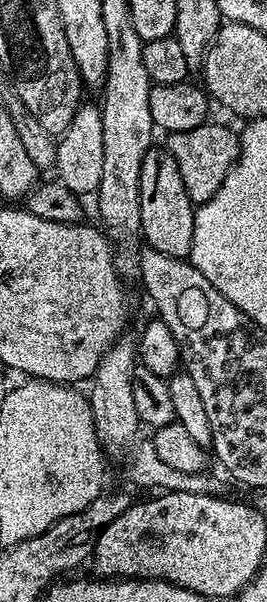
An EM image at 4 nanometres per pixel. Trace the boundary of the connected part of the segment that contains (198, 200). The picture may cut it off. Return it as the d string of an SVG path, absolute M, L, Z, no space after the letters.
M205 122L193 130L173 132L166 137L165 147L177 162L177 170L181 170L181 179L185 181L185 190L192 204L198 206L209 202L217 194L217 190L225 182L229 170L239 157L239 137L236 129L226 128L223 124Z

